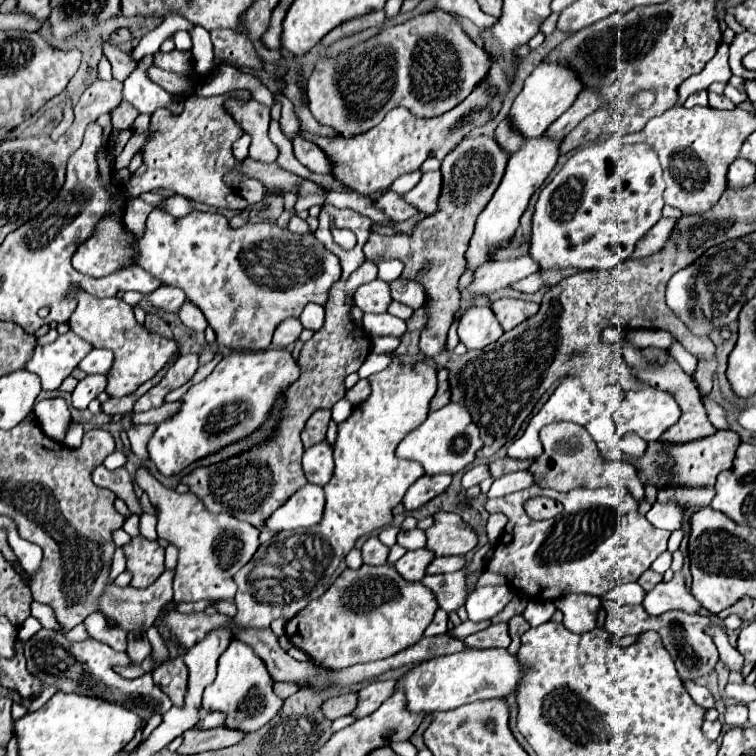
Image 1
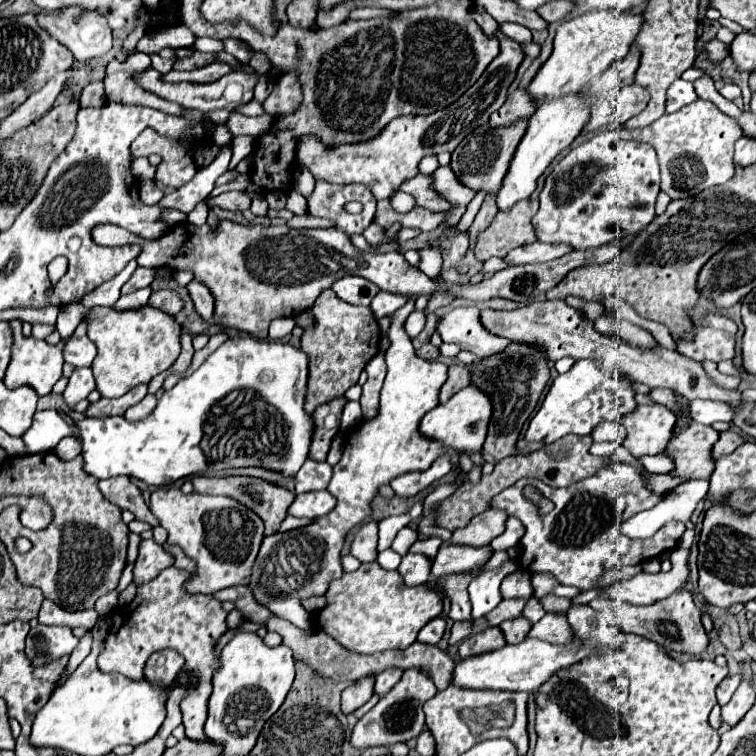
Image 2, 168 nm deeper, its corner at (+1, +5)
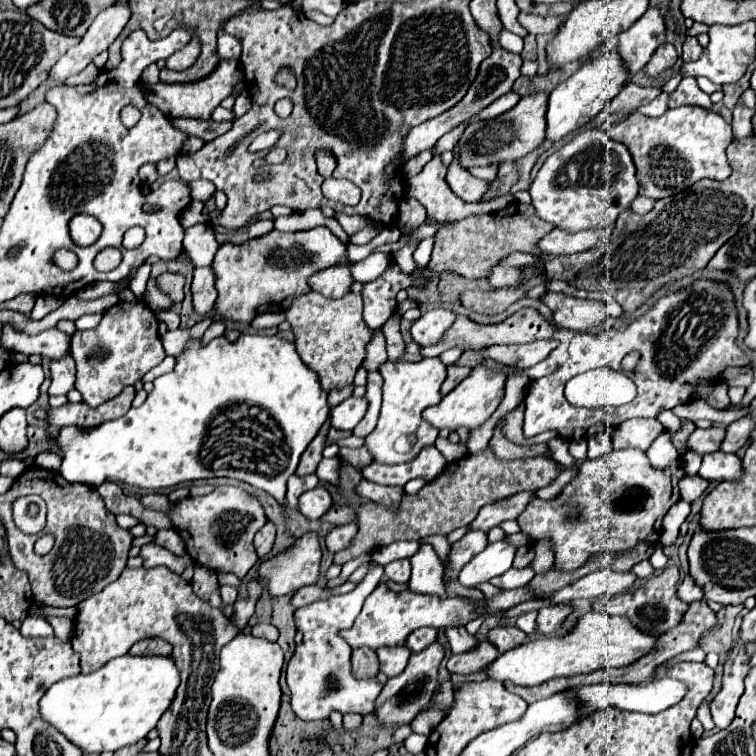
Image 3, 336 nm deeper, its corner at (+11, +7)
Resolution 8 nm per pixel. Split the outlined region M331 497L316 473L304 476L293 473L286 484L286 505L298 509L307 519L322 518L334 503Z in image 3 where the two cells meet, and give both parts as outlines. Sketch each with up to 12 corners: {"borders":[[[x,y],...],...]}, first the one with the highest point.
{"borders":[[[293,473],[286,484],[286,505],[298,509],[298,497],[321,482],[316,473]],[[324,485],[298,497],[307,519],[320,519],[334,503]]]}

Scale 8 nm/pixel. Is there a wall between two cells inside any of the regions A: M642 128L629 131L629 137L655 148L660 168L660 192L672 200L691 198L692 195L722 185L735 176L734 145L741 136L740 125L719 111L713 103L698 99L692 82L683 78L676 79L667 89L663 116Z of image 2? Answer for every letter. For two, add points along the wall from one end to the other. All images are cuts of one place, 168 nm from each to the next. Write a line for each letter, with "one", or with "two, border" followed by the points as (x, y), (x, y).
A: two, border (697, 99), (669, 114), (664, 114)

